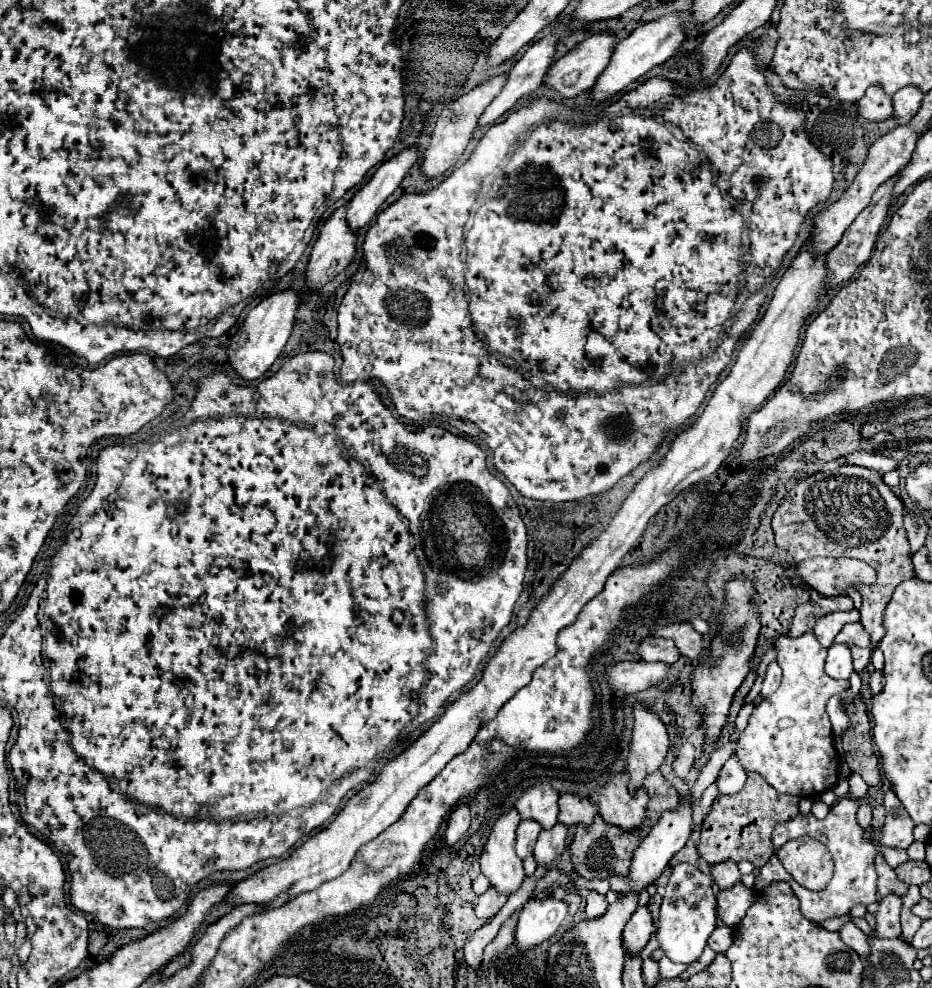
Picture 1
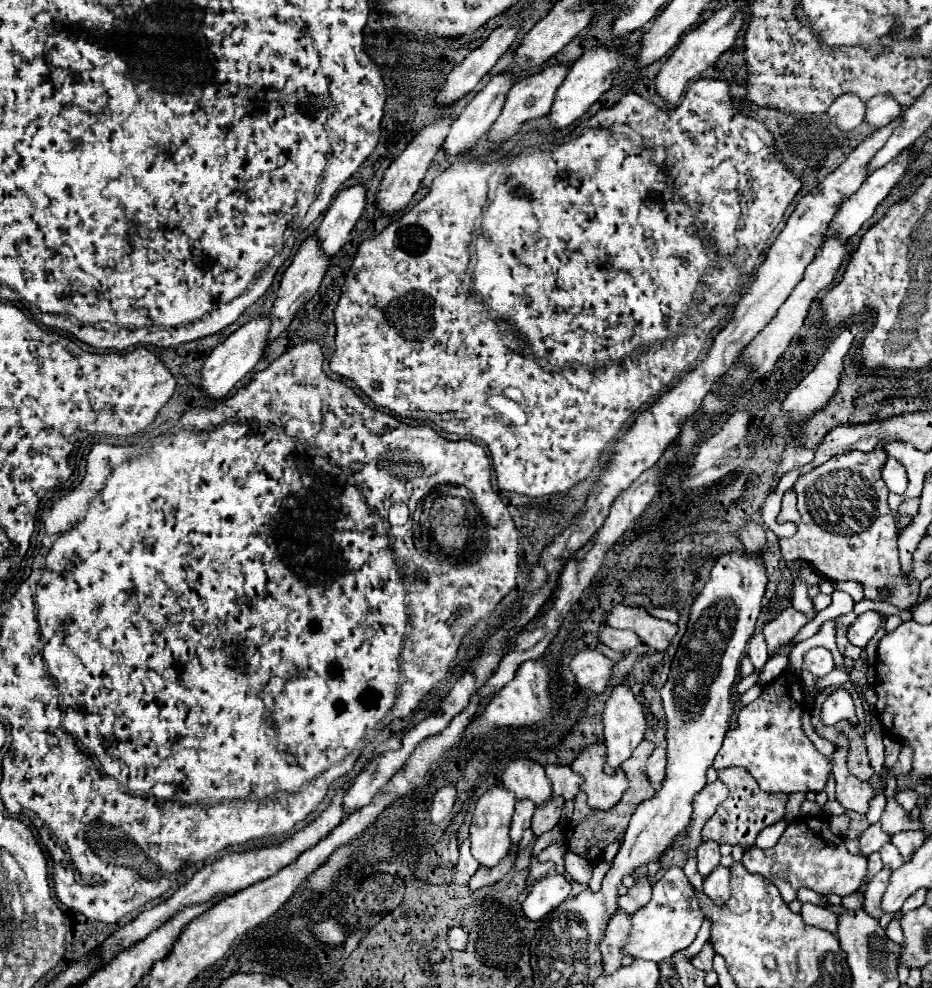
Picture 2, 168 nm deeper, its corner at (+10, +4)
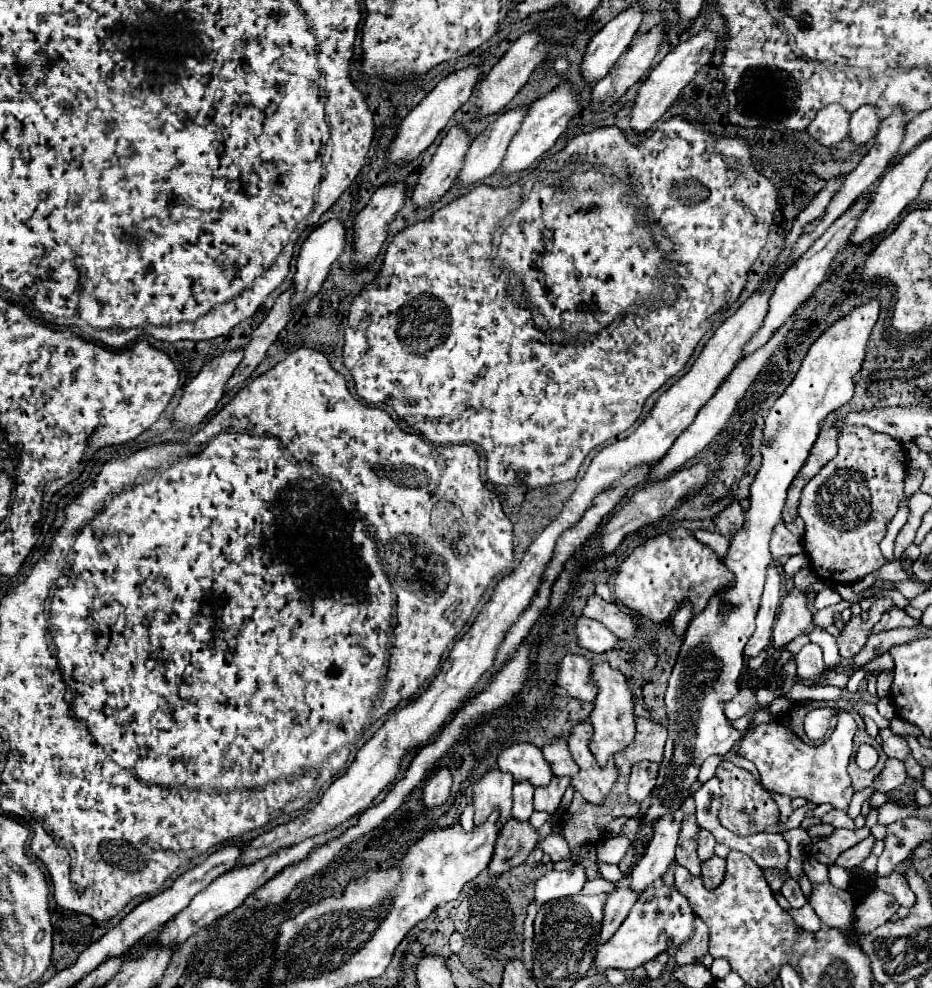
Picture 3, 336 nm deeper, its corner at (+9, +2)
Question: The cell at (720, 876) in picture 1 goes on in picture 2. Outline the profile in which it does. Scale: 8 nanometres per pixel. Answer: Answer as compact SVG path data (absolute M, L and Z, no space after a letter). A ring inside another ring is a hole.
M708 840L708 842L702 842L698 846L698 872L702 876L708 876L708 872L712 868L716 868L720 864L720 850L718 850L718 844L714 840Z

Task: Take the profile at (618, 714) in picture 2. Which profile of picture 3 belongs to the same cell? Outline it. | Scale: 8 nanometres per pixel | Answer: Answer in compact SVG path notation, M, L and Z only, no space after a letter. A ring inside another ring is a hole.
M595 664L593 670L593 680L599 686L599 694L595 698L595 706L591 712L591 724L593 724L593 740L589 744L595 760L599 762L599 766L605 766L607 760L617 754L619 750L625 750L627 746L631 746L633 738L635 738L635 706L633 706L633 692L629 690L627 678L619 672L613 670L609 664Z

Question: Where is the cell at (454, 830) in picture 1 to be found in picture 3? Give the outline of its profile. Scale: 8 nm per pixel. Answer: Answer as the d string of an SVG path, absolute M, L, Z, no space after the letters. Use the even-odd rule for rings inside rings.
M441 768L431 778L427 778L423 788L423 802L427 804L427 808L445 804L451 796L451 786L453 786L453 778L447 768Z

